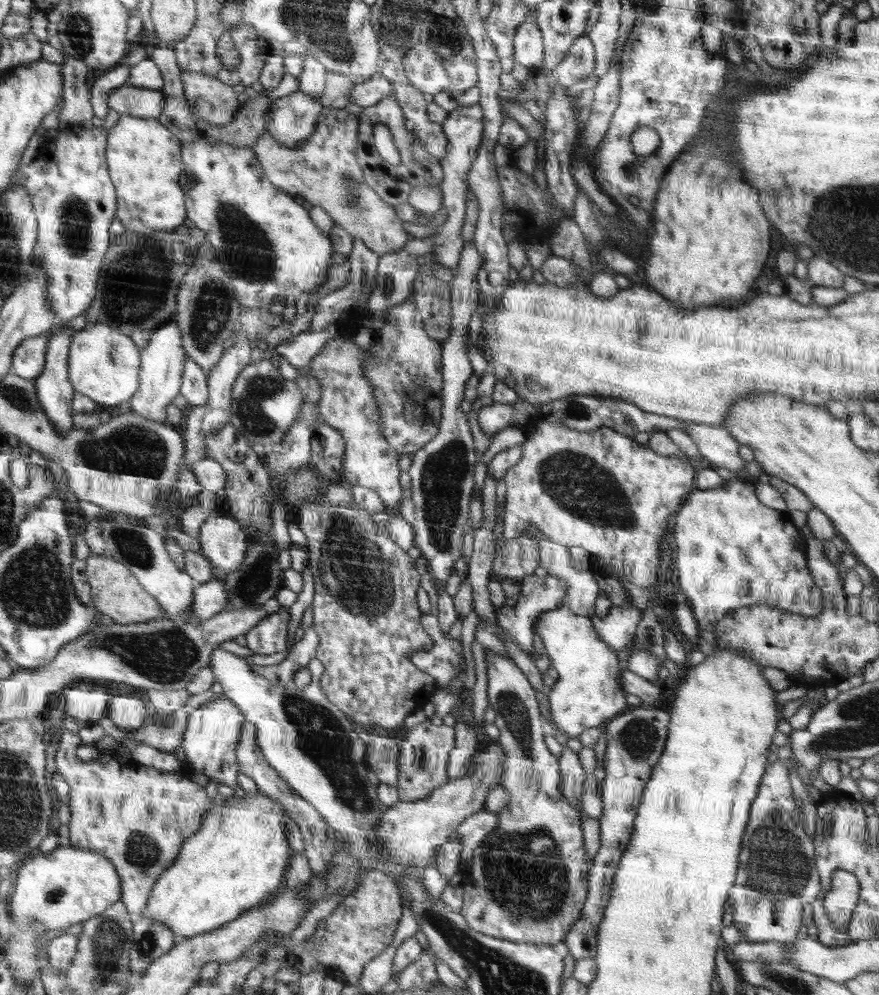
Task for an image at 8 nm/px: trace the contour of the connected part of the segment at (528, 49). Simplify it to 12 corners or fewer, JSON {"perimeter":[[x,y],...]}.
{"perimeter":[[537,12],[518,26],[513,60],[534,70],[543,62],[544,44]]}

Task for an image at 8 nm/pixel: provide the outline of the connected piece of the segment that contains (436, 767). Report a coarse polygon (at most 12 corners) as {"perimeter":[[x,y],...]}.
{"perimeter":[[426,719],[399,742],[399,800],[448,779],[455,727]]}

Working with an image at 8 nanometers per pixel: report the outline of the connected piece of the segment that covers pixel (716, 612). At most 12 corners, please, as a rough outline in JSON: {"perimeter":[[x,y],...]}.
{"perimeter":[[755,482],[694,489],[671,521],[698,630],[764,603],[818,616],[807,539]]}

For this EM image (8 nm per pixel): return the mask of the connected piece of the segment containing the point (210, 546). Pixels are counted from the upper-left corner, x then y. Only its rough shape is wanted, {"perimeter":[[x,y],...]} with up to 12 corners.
{"perimeter":[[218,513],[202,524],[202,554],[221,575],[246,558],[249,530]]}

